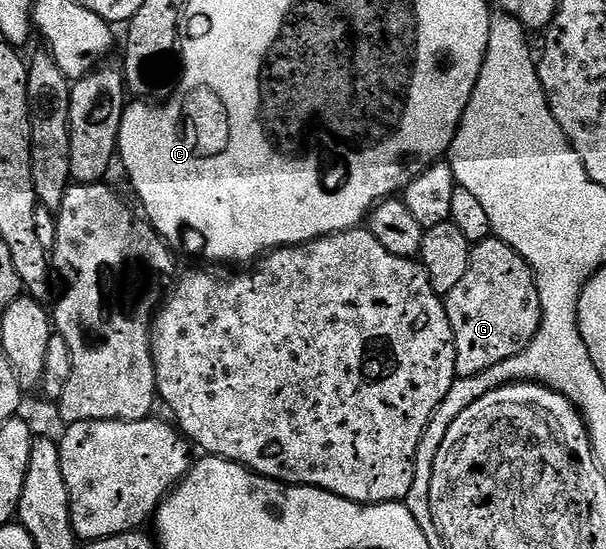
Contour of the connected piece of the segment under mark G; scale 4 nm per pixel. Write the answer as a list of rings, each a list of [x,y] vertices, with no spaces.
[[[490,238],[472,245],[467,274],[444,297],[445,313],[453,331],[455,342],[455,366],[458,377],[474,376],[496,364],[512,361],[528,348],[541,328],[541,303],[537,293],[537,281],[529,263],[515,249],[502,240]]]

